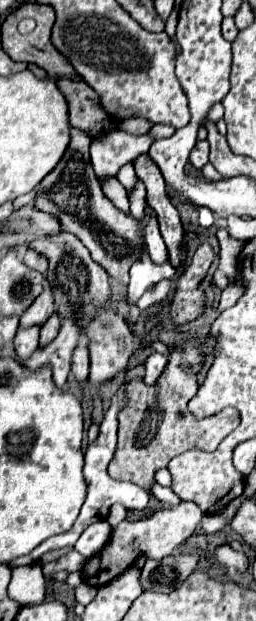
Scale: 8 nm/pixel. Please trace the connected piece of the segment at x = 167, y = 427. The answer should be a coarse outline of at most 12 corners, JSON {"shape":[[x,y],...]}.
{"shape":[[204,342],[168,344],[156,384],[126,384],[112,478],[144,490],[193,448],[213,452],[235,408],[188,410]]}

